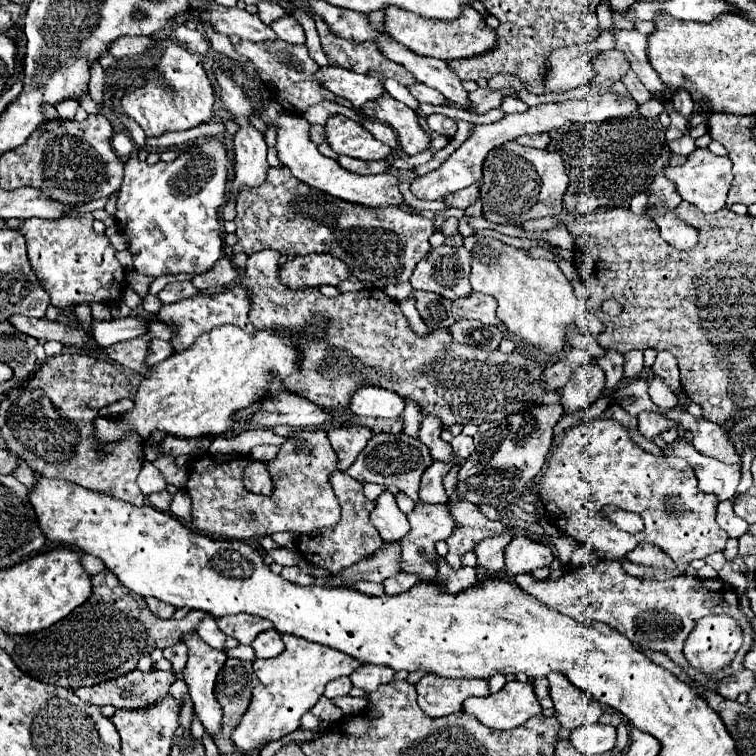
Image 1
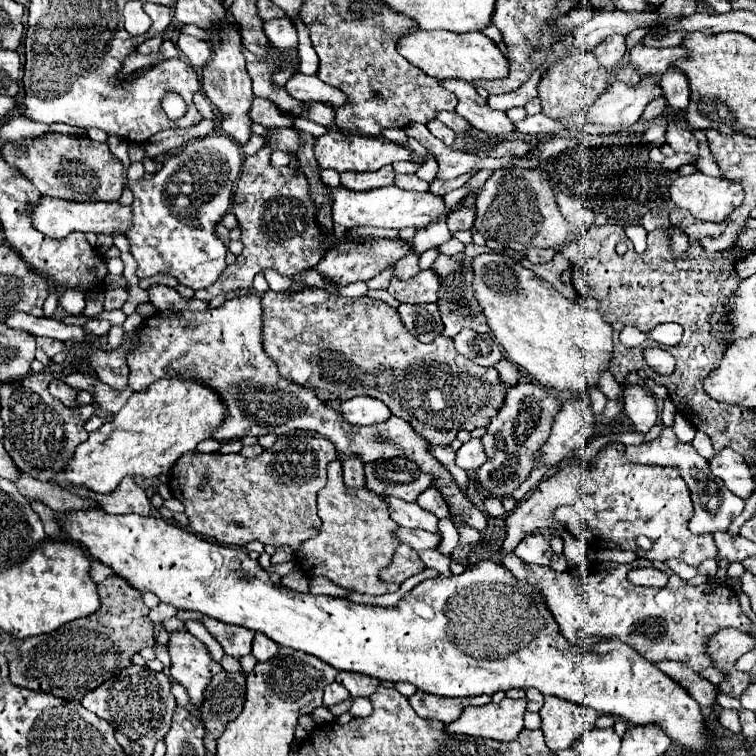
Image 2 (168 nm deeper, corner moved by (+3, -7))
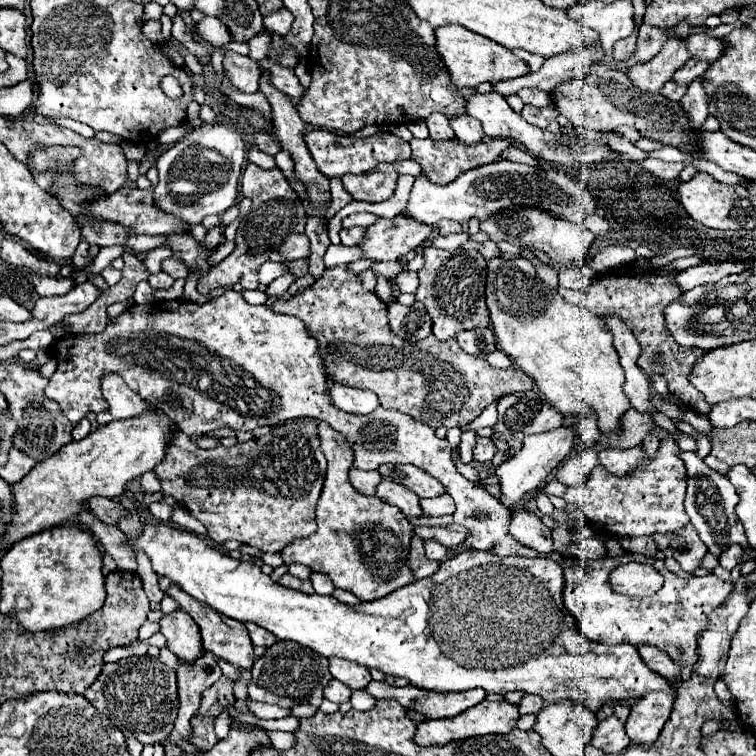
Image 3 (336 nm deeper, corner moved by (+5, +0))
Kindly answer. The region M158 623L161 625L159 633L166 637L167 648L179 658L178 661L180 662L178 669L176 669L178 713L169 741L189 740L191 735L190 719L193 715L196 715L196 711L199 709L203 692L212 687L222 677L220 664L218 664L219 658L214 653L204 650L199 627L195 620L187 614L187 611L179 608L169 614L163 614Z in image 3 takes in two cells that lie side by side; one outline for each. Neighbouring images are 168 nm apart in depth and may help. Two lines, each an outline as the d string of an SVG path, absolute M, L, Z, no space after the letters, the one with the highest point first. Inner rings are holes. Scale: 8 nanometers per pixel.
M179 608L163 614L158 623L161 625L159 633L166 637L167 648L179 658L180 663L192 666L204 654L199 627L187 611Z
M204 650L204 654L192 666L186 666L185 663L178 665L178 713L169 741L189 740L190 719L199 709L203 692L222 677L218 662L219 658L214 653Z

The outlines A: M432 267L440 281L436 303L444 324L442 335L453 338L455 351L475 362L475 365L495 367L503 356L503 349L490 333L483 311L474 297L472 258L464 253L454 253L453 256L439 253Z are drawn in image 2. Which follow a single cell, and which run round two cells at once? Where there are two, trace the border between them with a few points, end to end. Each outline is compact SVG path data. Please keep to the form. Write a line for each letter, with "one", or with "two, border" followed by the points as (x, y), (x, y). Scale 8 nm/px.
A: two, border (489, 332), (479, 332), (464, 328), (453, 338)

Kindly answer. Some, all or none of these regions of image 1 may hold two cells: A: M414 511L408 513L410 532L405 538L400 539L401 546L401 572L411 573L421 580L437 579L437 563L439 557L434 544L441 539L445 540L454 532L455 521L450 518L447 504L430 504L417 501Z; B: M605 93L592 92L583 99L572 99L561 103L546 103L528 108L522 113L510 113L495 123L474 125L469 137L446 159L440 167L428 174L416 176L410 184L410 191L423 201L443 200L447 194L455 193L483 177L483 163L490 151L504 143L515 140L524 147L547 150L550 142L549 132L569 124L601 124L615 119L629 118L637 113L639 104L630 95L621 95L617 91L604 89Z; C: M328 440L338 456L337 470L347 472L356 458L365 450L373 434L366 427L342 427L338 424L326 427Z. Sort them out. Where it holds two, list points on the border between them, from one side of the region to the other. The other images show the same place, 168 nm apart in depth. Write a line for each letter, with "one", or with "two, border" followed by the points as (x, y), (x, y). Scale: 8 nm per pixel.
A: one
B: two, border (548, 134), (546, 132), (524, 134), (515, 140)
C: one

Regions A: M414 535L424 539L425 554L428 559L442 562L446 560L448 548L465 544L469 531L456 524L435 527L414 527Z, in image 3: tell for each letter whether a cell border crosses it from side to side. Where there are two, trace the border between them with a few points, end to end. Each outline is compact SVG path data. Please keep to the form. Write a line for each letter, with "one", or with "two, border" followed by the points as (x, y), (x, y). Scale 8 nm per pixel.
A: two, border (424, 540), (433, 537), (447, 548)

